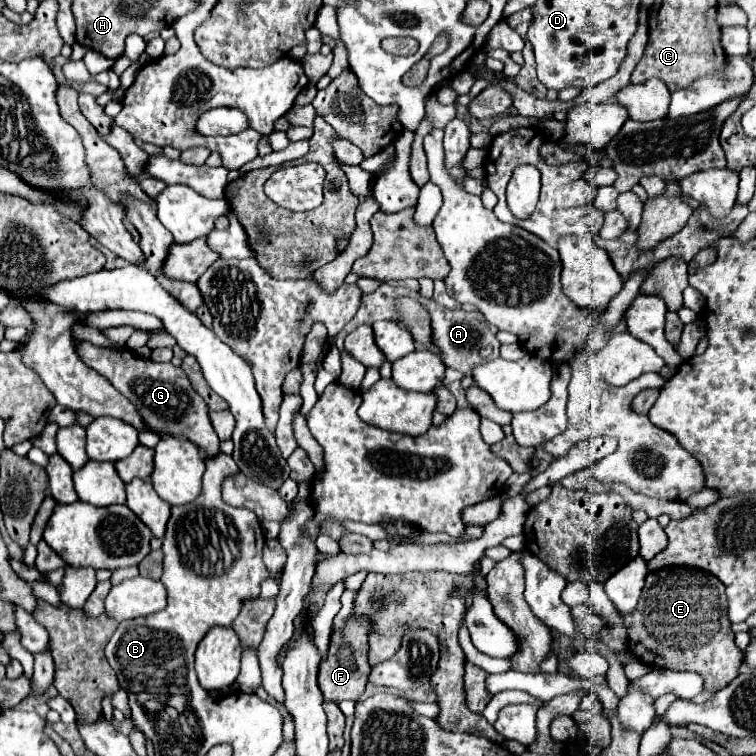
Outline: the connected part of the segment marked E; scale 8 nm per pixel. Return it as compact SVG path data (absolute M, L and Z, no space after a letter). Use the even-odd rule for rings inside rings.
M663 568L661 572L647 574L647 582L633 616L625 616L629 646L639 662L649 664L651 668L669 668L669 670L689 670L703 678L705 690L717 692L725 688L731 680L739 676L743 664L743 650L733 642L731 622L727 618L727 600L723 584L709 572L697 568Z

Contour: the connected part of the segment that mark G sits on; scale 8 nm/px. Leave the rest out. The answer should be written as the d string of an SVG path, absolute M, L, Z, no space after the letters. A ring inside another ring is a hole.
M75 342L75 352L81 360L85 360L85 364L93 370L97 370L99 374L103 374L117 392L121 392L141 414L145 426L155 432L157 436L177 436L177 438L187 438L193 444L197 444L199 448L205 450L205 458L215 458L219 454L219 438L213 430L213 426L209 424L209 410L207 404L201 400L201 396L193 390L189 378L185 376L185 372L181 368L175 368L171 362L159 364L153 360L141 360L133 350L115 350L115 348L101 348L95 346L91 342Z

